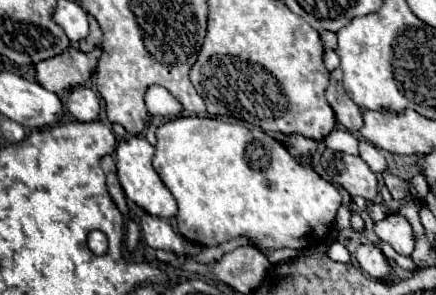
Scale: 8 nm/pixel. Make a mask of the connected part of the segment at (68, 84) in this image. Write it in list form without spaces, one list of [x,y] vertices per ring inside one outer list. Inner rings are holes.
[[[68,47],[64,53],[54,59],[46,59],[36,65],[36,79],[40,85],[54,93],[62,93],[64,89],[72,89],[82,85],[92,77],[98,67],[102,55],[102,47],[94,47],[90,53]]]

